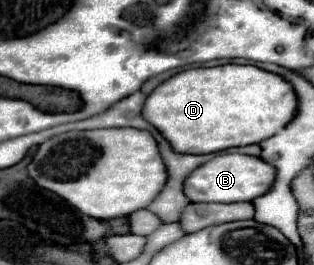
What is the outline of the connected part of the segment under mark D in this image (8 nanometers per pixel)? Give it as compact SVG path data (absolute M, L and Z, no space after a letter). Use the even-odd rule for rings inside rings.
M225 64L217 68L189 68L161 82L147 96L147 102L143 104L143 118L147 118L147 122L151 122L157 130L161 130L161 134L167 138L167 142L171 142L171 148L175 152L213 154L235 146L259 144L261 140L281 130L287 122L291 122L295 110L297 110L295 92L287 80L279 78L277 74L265 72L257 66Z

